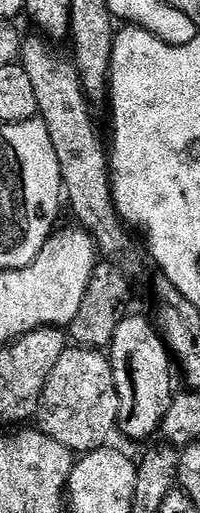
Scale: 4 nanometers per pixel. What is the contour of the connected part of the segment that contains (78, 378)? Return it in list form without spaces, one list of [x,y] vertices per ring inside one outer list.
[[[87,347],[65,348],[46,379],[40,396],[40,408],[36,410],[34,417],[35,420],[40,420],[39,432],[62,443],[62,447],[66,447],[73,454],[83,455],[101,448],[107,442],[104,440],[111,435],[112,429],[114,433],[118,425],[118,402],[111,360],[103,352],[93,351]]]

